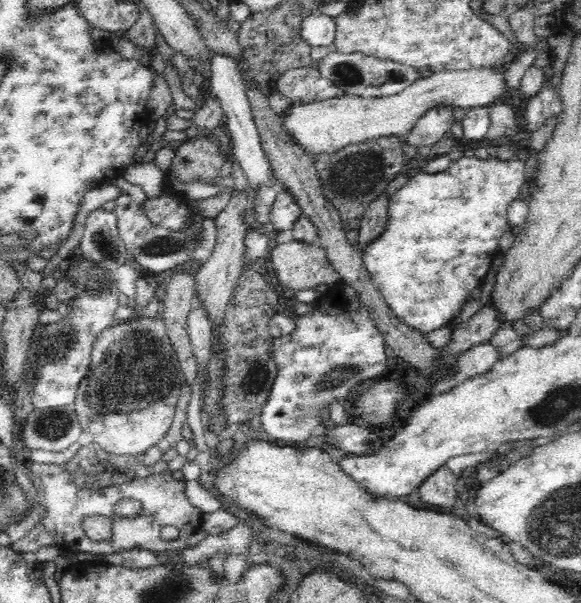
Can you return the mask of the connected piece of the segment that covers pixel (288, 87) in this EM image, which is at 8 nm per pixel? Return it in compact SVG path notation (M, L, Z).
M316 67L292 69L278 79L276 87L289 102L296 105L310 105L347 95L332 80L322 76Z

